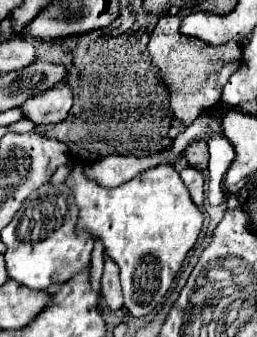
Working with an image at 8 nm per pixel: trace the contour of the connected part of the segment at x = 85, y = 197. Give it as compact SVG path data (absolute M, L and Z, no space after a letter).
M71 163L65 185L73 191L73 197L79 207L77 233L89 233L93 239L101 241L105 247L105 255L111 257L121 269L121 287L127 311L133 317L143 317L151 313L163 301L177 271L183 265L183 259L195 245L197 235L203 227L203 215L199 207L191 201L185 183L181 183L179 171L173 165L157 165L153 169L137 173L137 177L127 181L127 189L107 189L89 179L85 175L83 165Z

